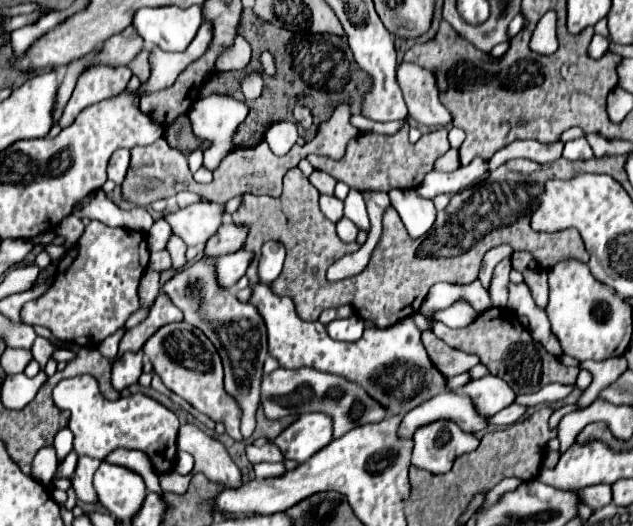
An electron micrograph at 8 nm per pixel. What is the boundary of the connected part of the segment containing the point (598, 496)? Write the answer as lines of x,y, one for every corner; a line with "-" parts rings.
606,484
586,486
586,488
582,488
582,490
576,490
576,494
578,494
578,498
580,498
584,504
588,504
588,506
594,508
594,510
598,510
598,508
602,508
602,506
606,506
606,504
612,502
610,486
606,486

